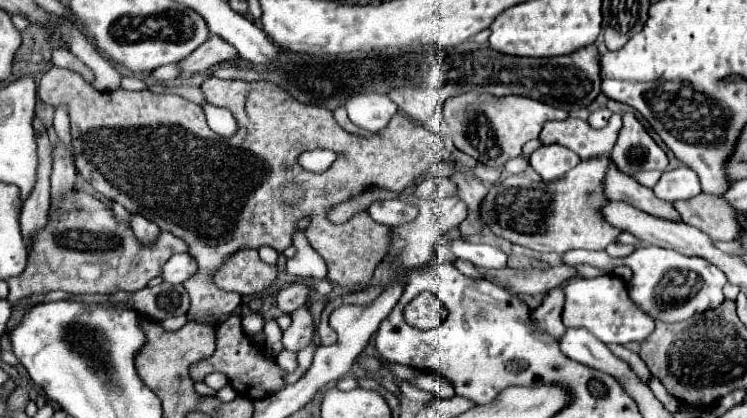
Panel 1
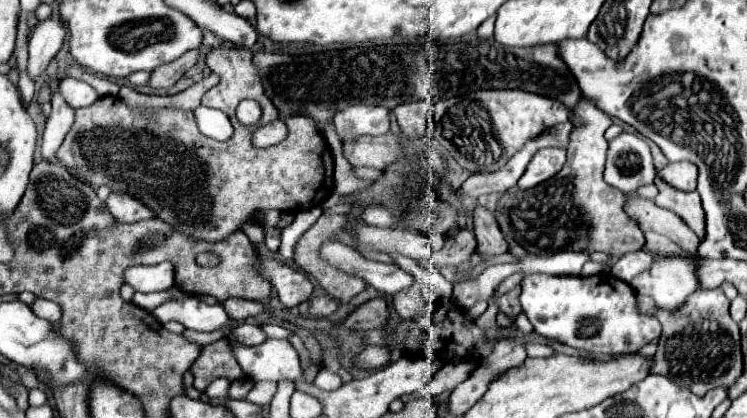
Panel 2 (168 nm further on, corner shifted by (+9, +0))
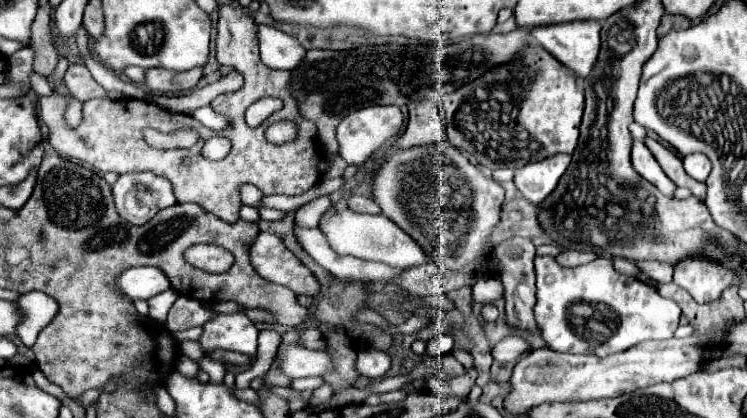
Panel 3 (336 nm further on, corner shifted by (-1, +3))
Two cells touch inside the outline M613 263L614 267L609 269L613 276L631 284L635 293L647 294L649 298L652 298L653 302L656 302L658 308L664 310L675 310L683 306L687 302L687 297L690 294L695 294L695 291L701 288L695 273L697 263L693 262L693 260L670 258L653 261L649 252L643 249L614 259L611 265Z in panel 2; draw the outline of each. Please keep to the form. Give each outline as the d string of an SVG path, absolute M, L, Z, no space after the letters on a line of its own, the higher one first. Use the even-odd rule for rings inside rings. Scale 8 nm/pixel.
M643 249L637 252L630 252L623 257L614 259L611 265L613 263L614 267L609 269L609 272L618 279L631 284L634 277L649 270L649 267L652 266L653 258L649 252Z
M685 258L659 259L653 261L652 266L645 273L634 277L631 286L637 294L647 294L656 302L658 308L675 310L687 302L690 294L700 290L699 280L696 278L697 263Z

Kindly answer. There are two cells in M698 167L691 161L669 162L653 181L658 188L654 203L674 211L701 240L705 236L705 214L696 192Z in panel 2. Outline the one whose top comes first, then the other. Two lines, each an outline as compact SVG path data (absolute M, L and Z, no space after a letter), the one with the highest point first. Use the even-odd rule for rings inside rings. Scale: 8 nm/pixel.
M691 161L669 162L657 174L672 188L696 192L698 167Z
M656 174L653 184L659 191L654 203L658 207L674 211L676 215L679 215L685 221L690 230L703 240L706 222L700 194L698 192L685 192L672 188L658 174Z

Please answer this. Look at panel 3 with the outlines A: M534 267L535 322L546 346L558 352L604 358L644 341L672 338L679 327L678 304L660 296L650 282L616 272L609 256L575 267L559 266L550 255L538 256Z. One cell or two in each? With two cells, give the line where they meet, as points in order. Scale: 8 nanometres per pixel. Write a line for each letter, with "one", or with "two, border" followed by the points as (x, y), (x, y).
A: one

